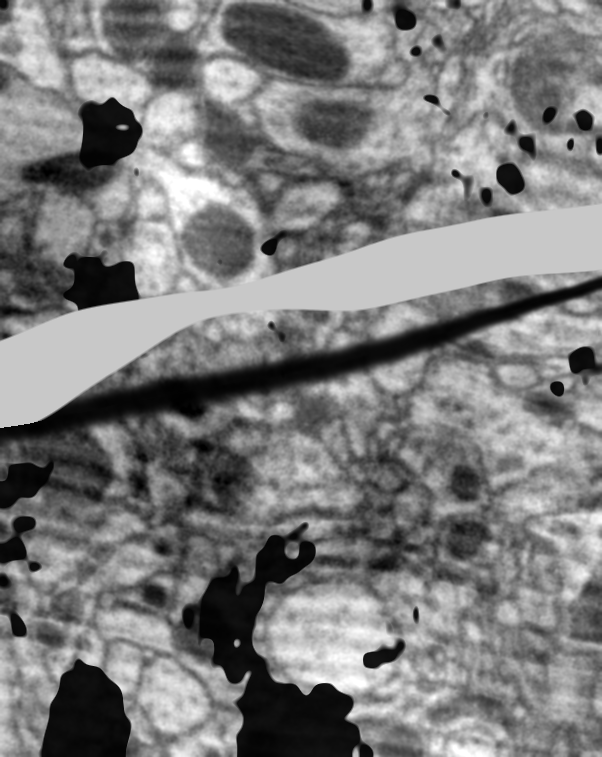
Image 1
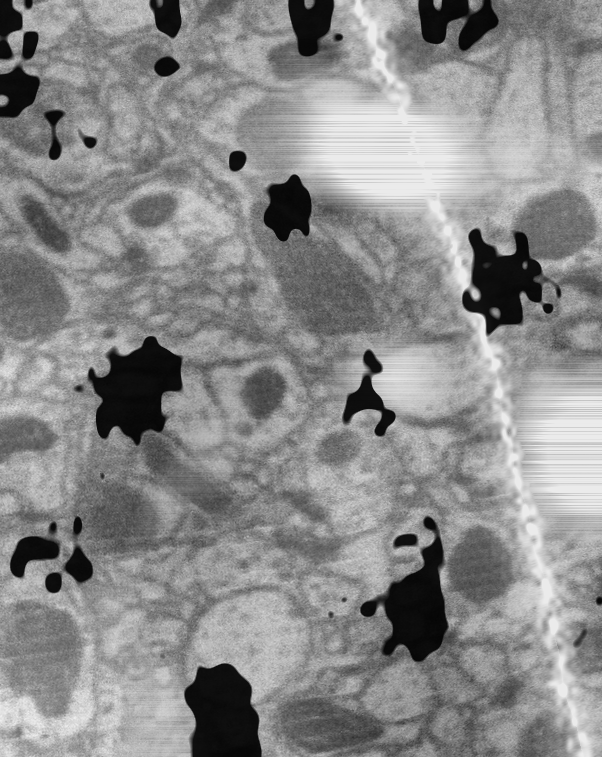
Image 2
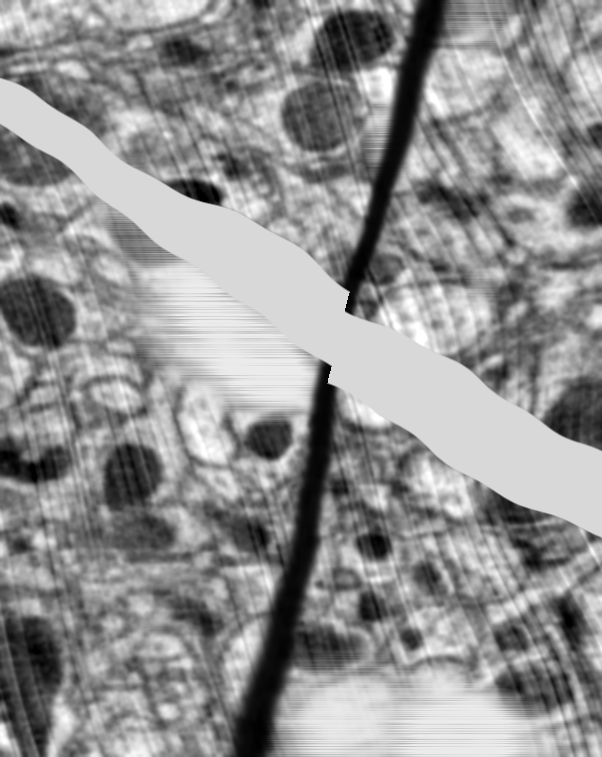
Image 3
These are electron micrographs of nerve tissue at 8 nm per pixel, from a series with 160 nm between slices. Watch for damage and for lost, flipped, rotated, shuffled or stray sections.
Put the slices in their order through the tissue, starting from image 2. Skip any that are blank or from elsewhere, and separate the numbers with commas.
2, 3, 1

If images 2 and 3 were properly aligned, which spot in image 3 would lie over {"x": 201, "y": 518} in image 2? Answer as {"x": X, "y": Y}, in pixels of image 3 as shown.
{"x": 223, "y": 537}

